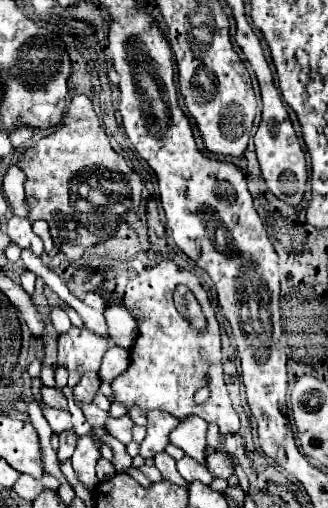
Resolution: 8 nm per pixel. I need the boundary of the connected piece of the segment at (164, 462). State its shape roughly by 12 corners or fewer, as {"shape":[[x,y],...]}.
{"shape":[[162,451],[154,457],[164,479],[188,487],[182,479],[176,461]]}

